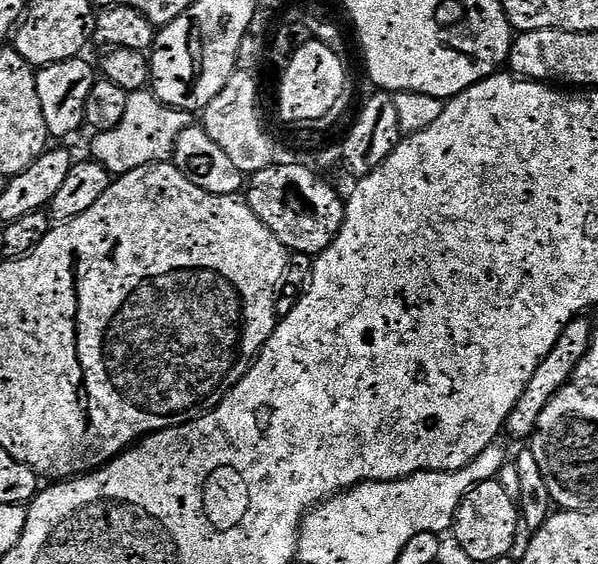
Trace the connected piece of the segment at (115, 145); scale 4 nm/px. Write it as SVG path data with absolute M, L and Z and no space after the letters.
M131 91L126 113L118 128L99 131L92 142L91 157L114 176L128 174L138 167L169 161L175 155L176 140L194 118L189 111L173 110L155 98L151 91Z

